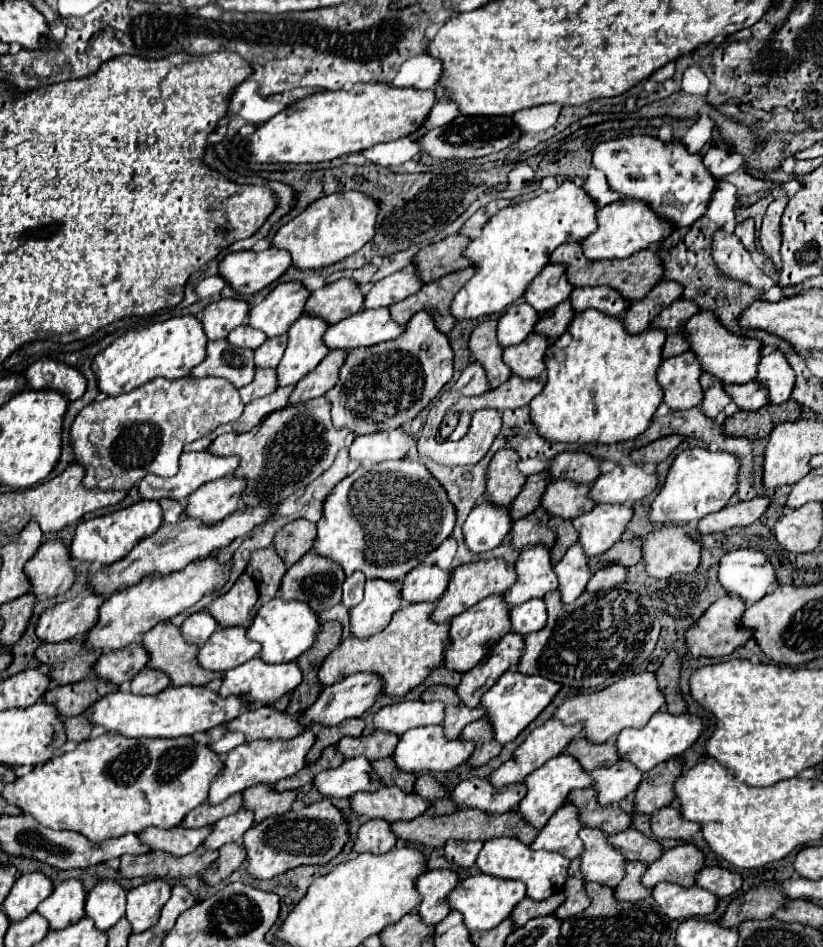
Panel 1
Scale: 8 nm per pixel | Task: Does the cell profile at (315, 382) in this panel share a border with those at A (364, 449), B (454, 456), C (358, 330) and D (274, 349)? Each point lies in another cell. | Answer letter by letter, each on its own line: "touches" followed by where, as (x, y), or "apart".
A: apart
B: apart
C: touches (339, 348)
D: apart

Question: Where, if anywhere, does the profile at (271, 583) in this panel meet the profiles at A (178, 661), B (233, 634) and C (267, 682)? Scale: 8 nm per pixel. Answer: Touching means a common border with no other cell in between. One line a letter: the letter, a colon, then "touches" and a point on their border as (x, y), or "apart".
A: apart
B: apart
C: apart

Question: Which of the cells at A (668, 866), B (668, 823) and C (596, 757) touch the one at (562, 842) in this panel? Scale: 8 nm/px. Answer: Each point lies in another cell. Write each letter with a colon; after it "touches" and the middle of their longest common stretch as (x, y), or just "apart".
A: apart
B: apart
C: apart

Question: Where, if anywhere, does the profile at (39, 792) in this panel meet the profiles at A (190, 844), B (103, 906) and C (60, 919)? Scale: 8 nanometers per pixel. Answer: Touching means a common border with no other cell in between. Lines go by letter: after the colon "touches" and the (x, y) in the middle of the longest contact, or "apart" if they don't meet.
A: touches (158, 827)
B: apart
C: apart

